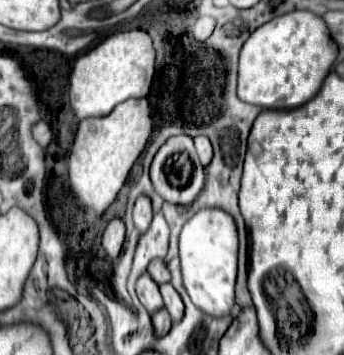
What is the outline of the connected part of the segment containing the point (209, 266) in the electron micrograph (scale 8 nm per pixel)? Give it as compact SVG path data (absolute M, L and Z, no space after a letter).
M220 208L196 212L180 234L180 262L184 286L192 302L210 316L226 316L234 306L234 284L238 270L238 232L234 218Z

